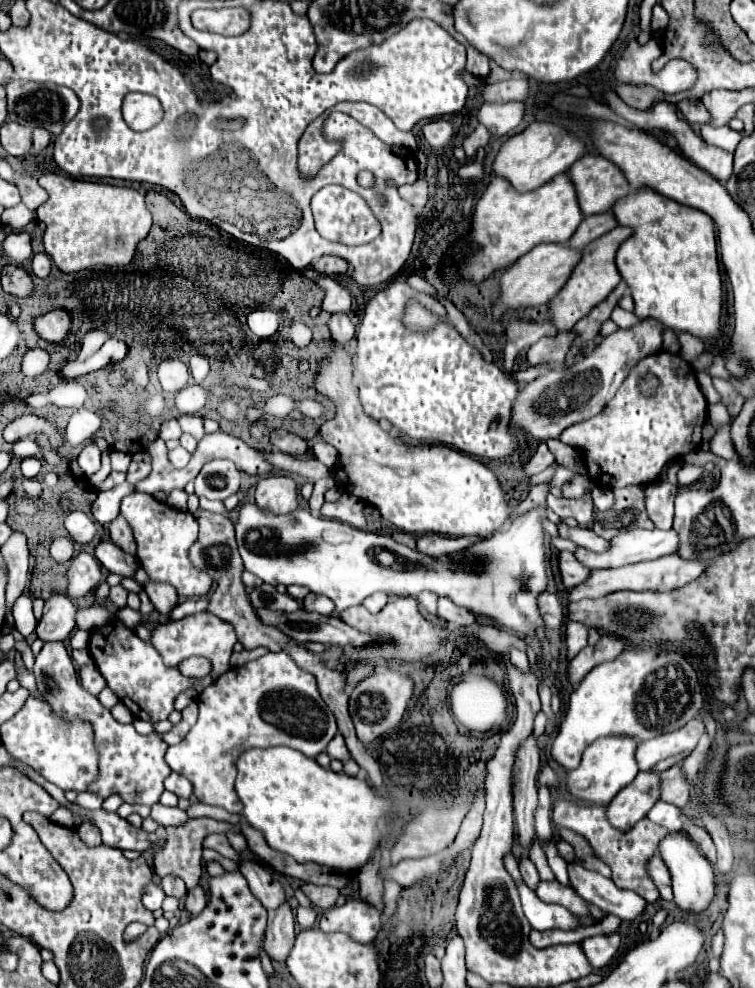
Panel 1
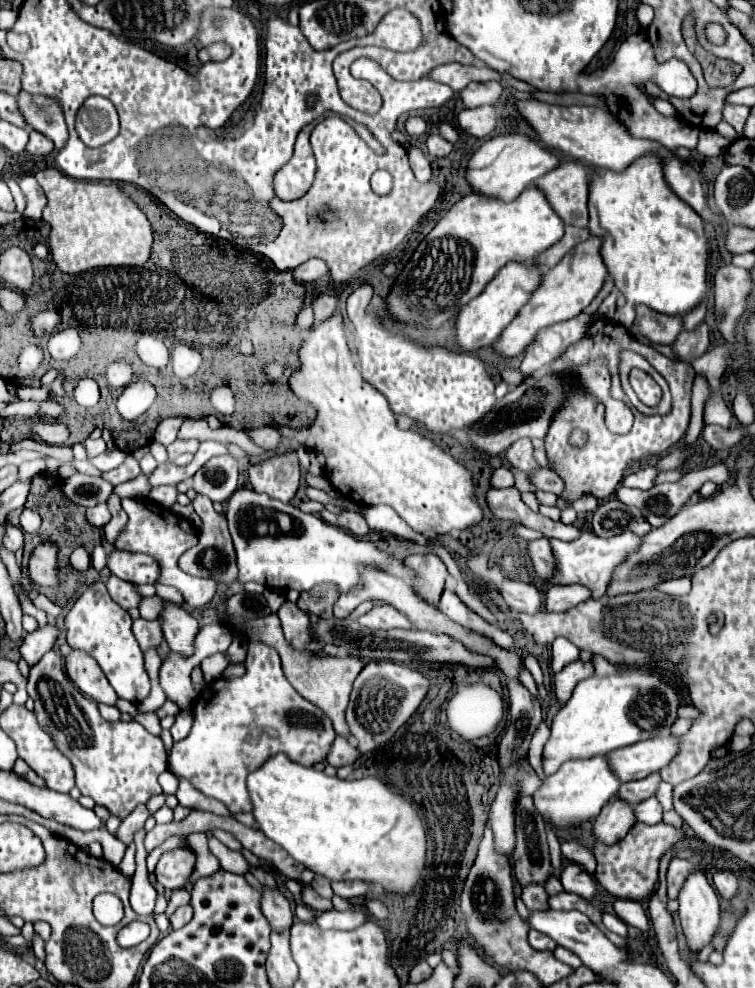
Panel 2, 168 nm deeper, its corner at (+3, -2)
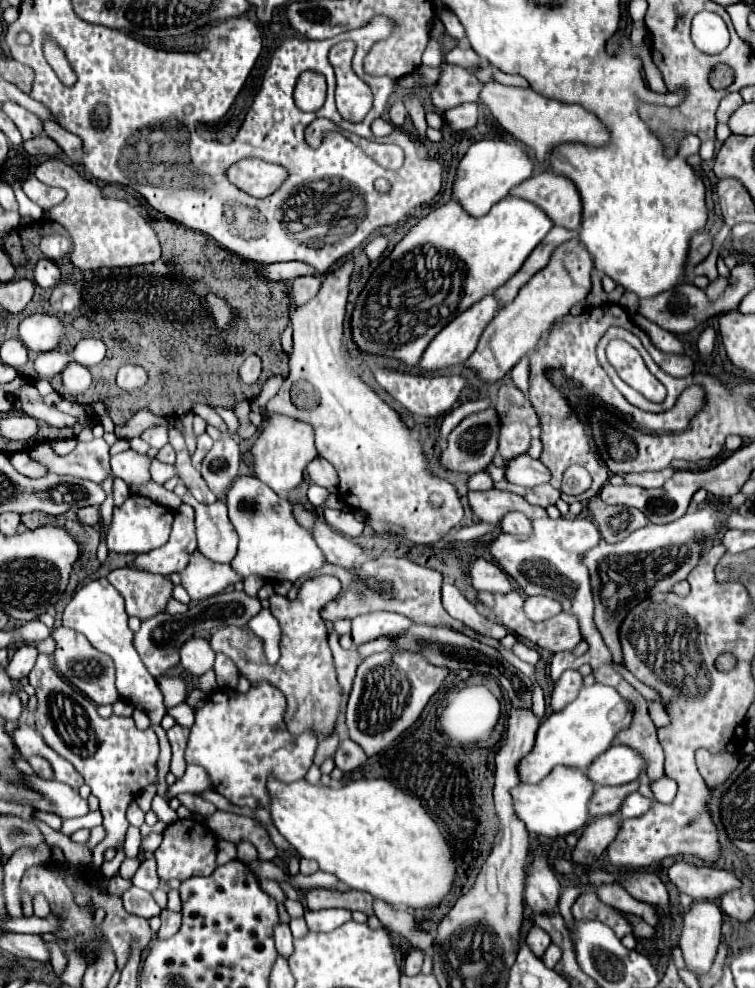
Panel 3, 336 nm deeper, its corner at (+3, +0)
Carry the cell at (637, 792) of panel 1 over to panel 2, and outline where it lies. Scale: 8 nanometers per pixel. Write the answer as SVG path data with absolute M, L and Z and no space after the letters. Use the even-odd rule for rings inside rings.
M610 800L598 814L596 824L592 826L592 834L598 842L616 844L628 834L628 830L634 824L636 824L636 818L634 818L632 806L622 800Z

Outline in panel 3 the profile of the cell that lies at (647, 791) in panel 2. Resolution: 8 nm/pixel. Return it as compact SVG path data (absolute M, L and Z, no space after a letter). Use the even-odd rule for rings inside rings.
M638 780L622 784L622 786L600 786L594 792L594 798L590 800L590 816L598 818L598 816L618 812L624 798L636 790L638 790Z

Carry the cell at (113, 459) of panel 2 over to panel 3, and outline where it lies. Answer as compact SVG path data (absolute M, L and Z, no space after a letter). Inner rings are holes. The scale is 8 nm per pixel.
M126 450L126 452L120 452L120 454L112 456L110 466L112 466L114 476L122 478L126 484L148 482L150 480L150 472L148 472L150 458L142 456L142 454L136 454L134 450Z

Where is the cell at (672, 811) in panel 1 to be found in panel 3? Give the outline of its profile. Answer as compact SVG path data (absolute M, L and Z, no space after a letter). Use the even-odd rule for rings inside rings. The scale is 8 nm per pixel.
M634 792L630 796L626 796L626 802L620 808L622 818L638 818L642 814L646 814L650 810L652 802L648 798L644 798L640 792Z

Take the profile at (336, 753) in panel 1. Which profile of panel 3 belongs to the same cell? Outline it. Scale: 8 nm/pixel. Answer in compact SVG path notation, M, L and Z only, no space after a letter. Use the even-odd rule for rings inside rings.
M342 738L342 740L340 740L340 746L338 746L336 754L334 754L334 762L336 762L336 766L338 766L340 770L352 772L352 770L356 770L360 764L366 762L366 754L364 754L364 750L362 750L358 744L354 744L350 738Z

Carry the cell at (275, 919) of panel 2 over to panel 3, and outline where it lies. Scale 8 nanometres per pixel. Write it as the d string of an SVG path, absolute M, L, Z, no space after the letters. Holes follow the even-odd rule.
M278 922L274 928L274 940L276 940L276 950L278 954L282 954L284 958L288 958L290 950L292 950L292 934L290 934L290 926L286 922Z

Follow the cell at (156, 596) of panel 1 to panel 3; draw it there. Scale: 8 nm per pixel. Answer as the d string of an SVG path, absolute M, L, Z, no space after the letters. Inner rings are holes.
M192 636L180 646L180 662L190 674L204 674L214 664L214 652L208 646L208 640Z

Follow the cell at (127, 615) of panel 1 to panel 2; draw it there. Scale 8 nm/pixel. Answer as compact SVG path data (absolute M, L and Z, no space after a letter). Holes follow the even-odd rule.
M138 618L132 624L132 632L134 632L134 636L136 636L142 650L156 650L164 642L162 624L158 624L158 620Z

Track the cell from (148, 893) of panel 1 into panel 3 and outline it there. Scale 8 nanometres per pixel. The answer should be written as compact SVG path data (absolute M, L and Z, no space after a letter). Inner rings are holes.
M132 886L130 890L124 892L122 900L124 900L124 908L130 914L136 914L142 918L152 918L152 916L160 914L160 906L154 902L154 898L148 890L140 890L140 888Z

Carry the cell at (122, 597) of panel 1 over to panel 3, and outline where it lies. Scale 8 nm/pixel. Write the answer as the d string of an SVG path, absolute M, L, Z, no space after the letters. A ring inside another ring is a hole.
M120 568L112 570L106 578L124 596L128 616L136 616L140 620L160 614L172 598L174 586L158 574L142 574L142 570Z

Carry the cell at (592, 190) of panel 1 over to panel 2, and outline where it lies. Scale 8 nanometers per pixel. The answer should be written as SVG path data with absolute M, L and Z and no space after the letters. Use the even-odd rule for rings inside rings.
M568 160L534 180L534 186L546 192L546 200L550 200L550 206L564 224L574 224L578 228L588 226L588 174L590 170L584 164Z

